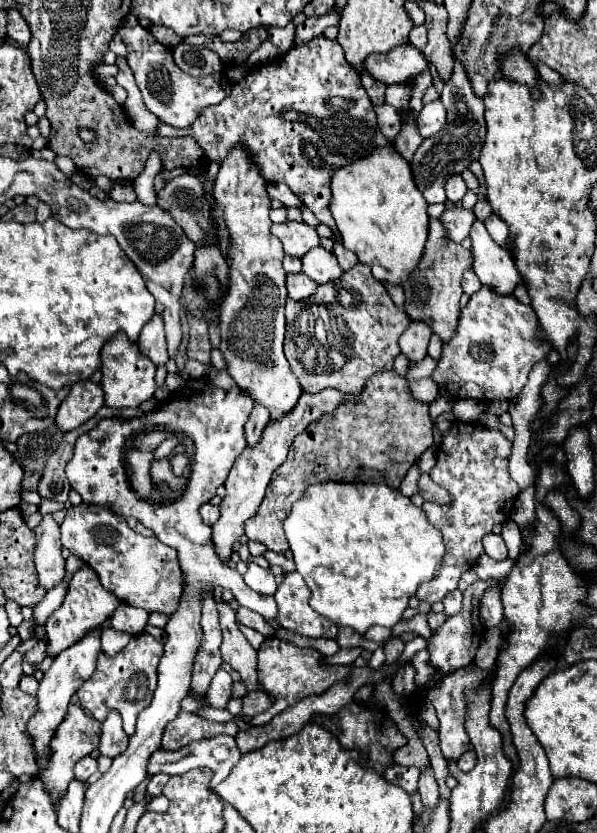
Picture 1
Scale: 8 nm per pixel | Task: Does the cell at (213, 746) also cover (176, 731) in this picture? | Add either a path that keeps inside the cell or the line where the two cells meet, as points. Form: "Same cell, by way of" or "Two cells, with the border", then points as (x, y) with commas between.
Two cells, with the border (161, 748), (166, 751), (177, 751), (183, 746), (189, 745), (192, 741), (199, 741), (208, 737), (218, 735), (235, 737)

